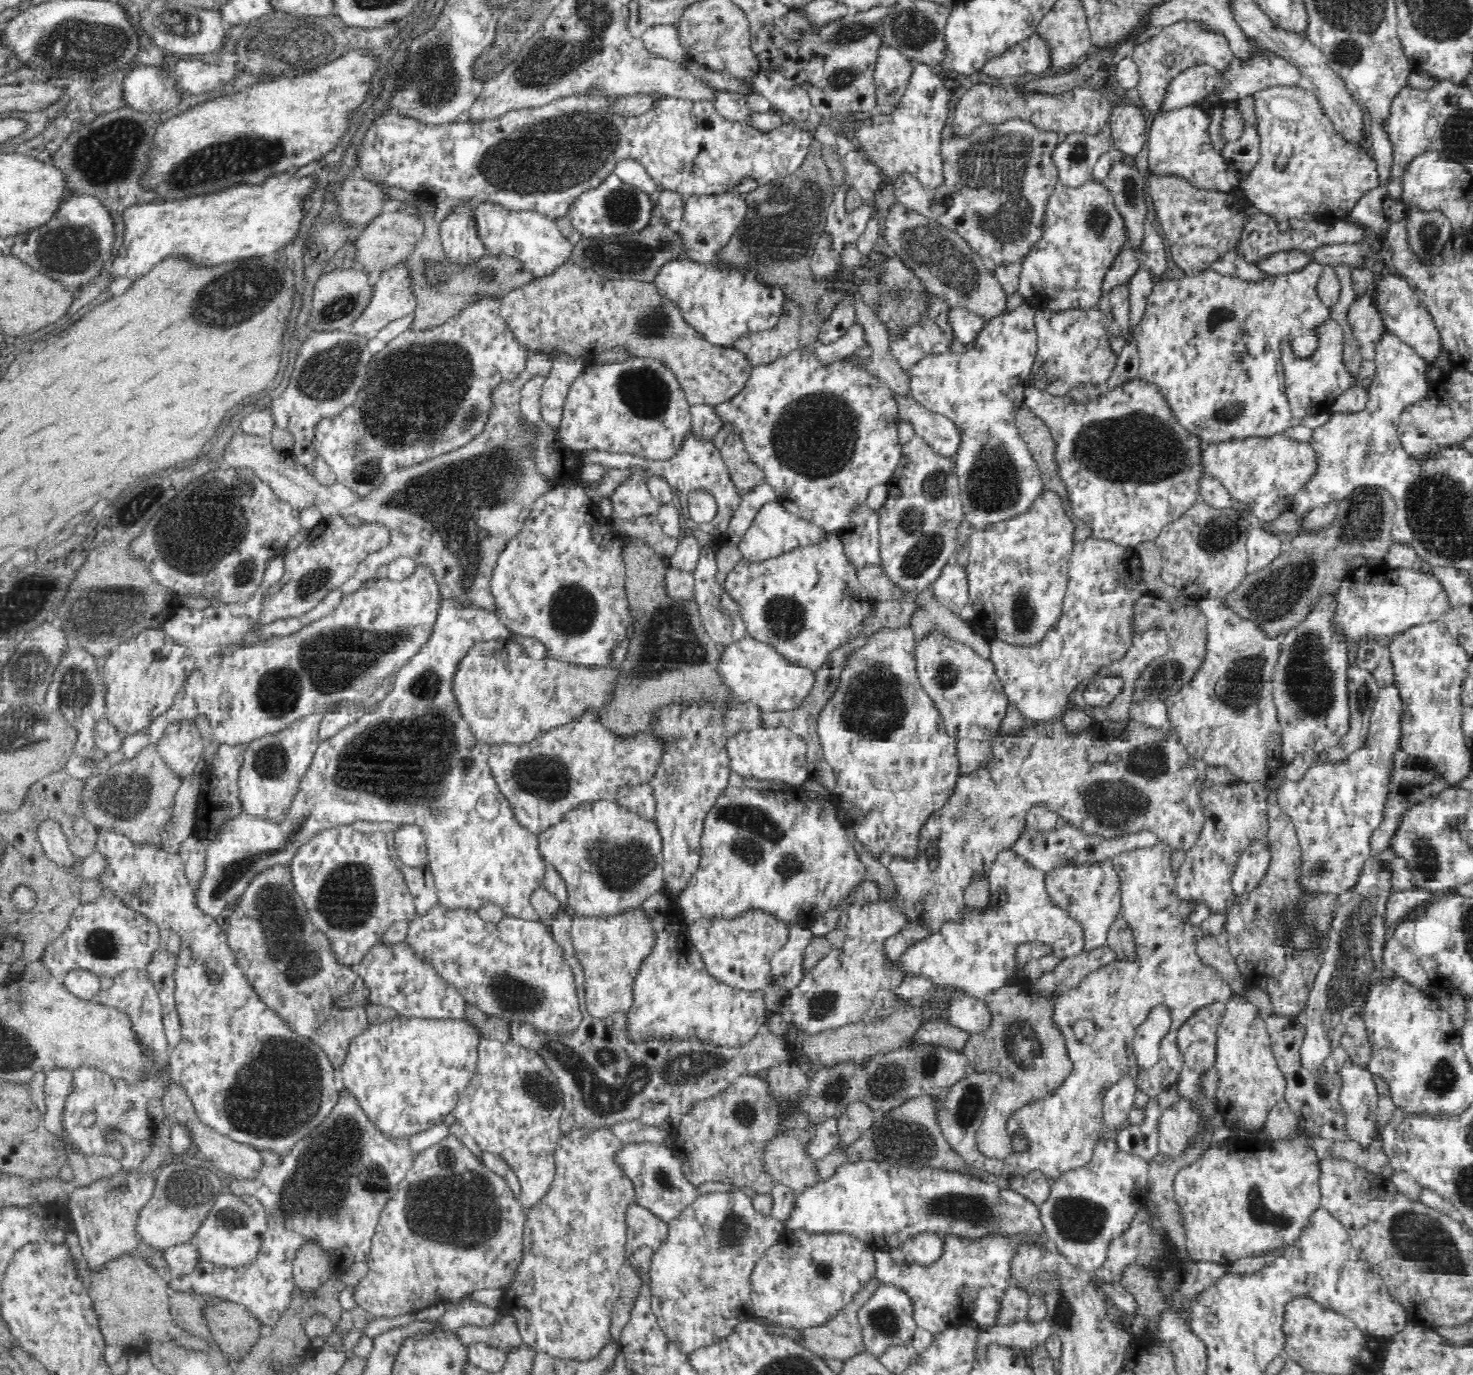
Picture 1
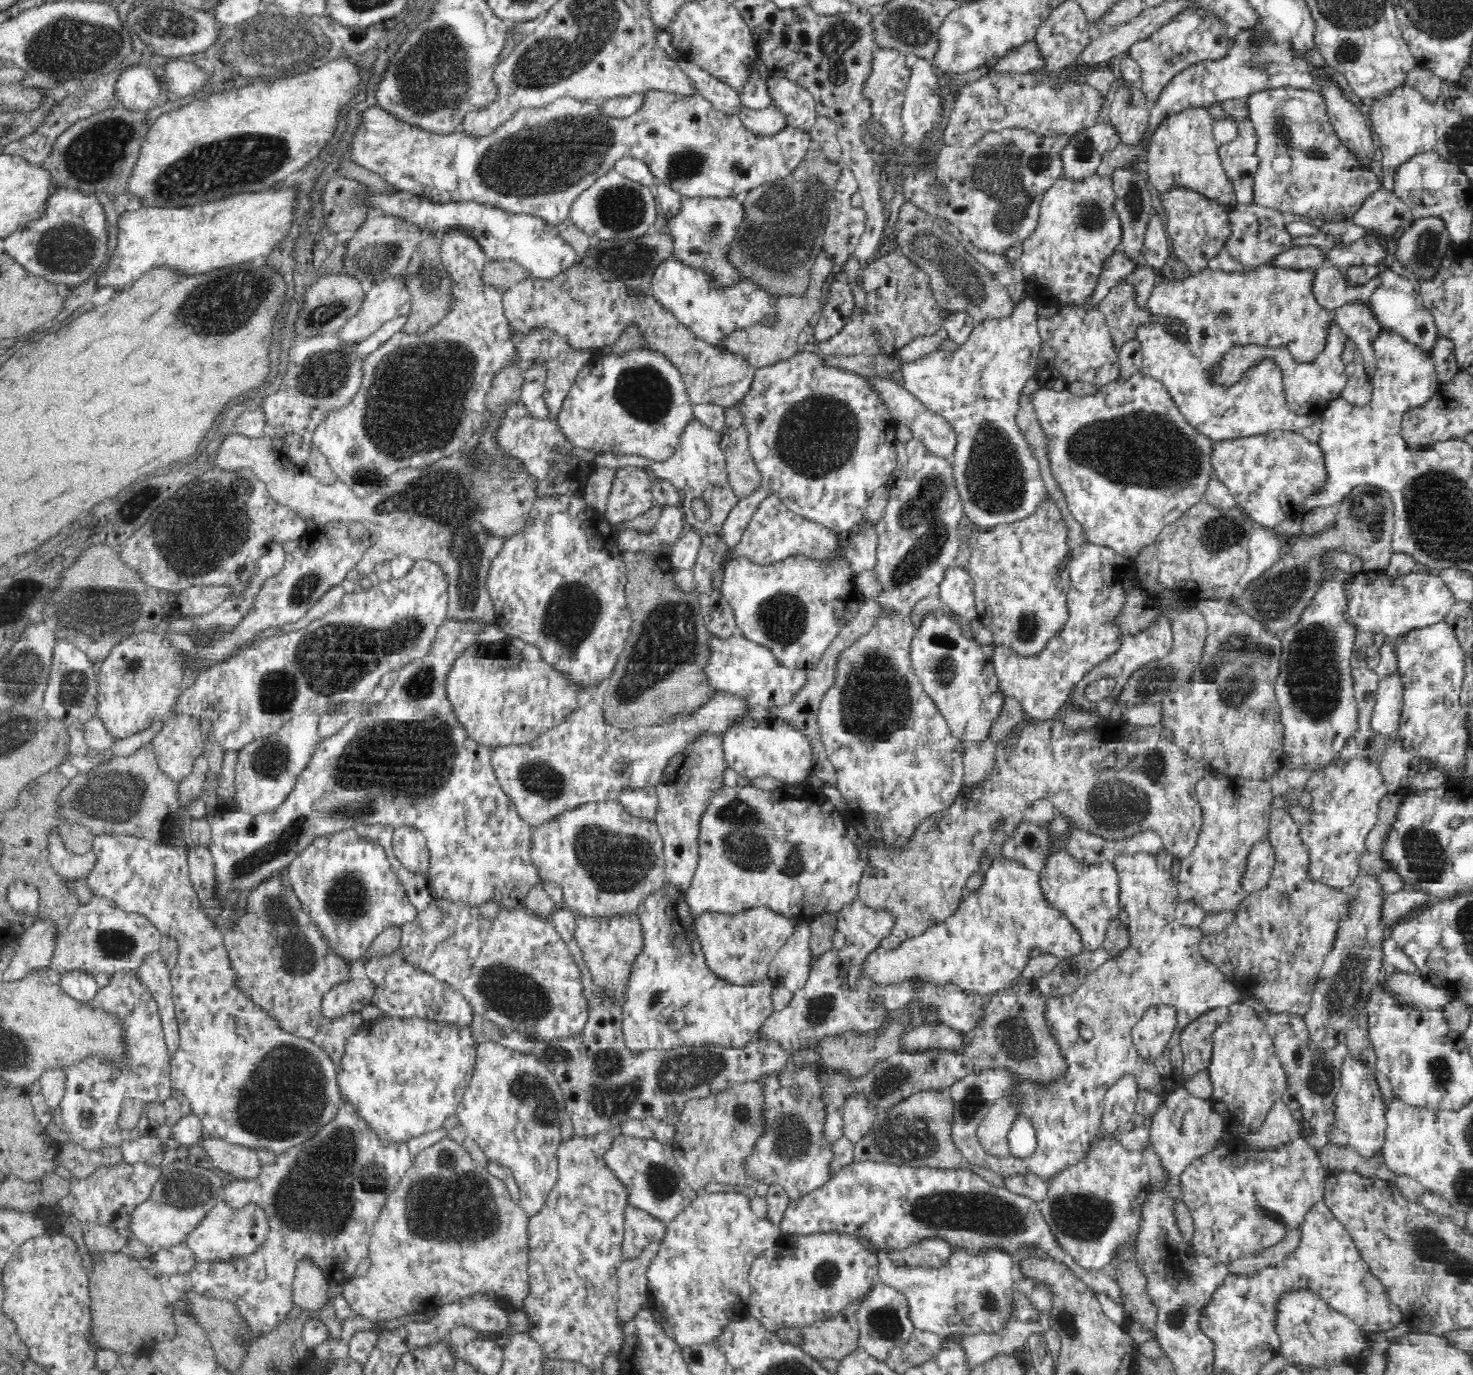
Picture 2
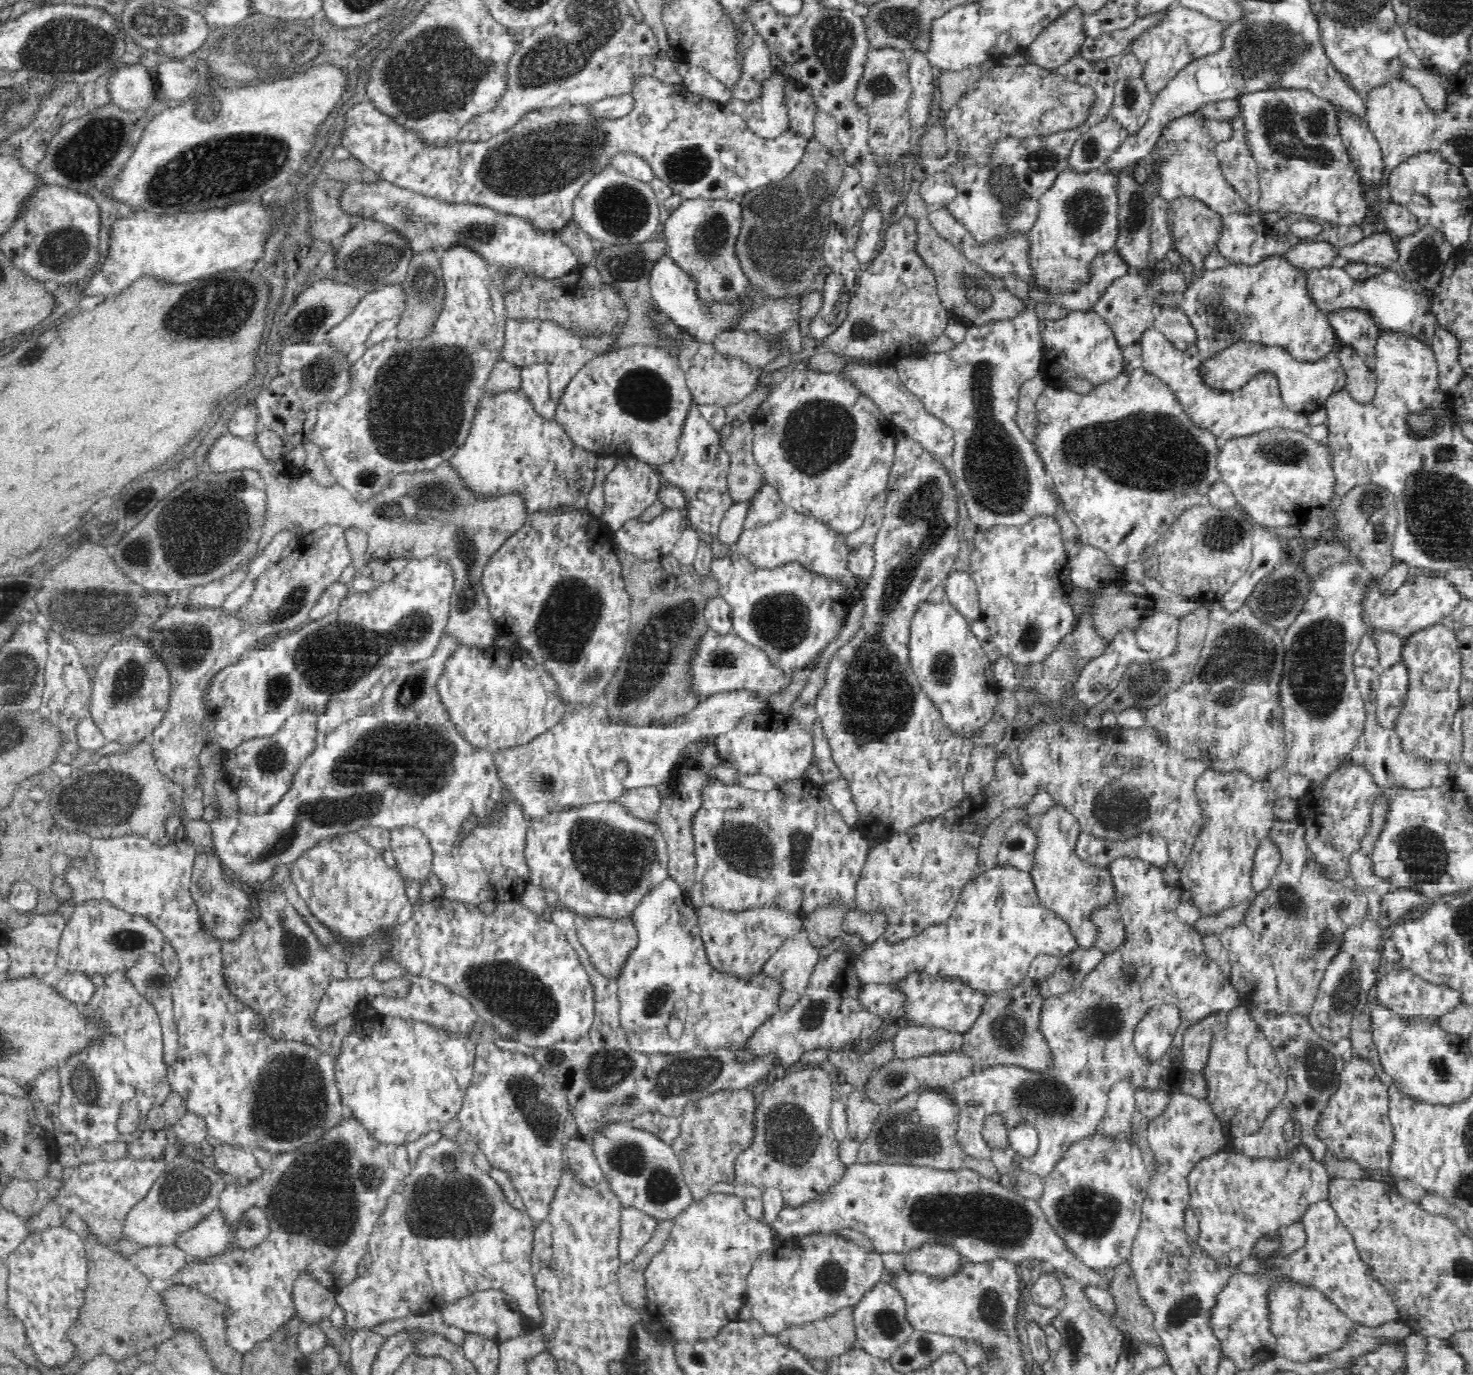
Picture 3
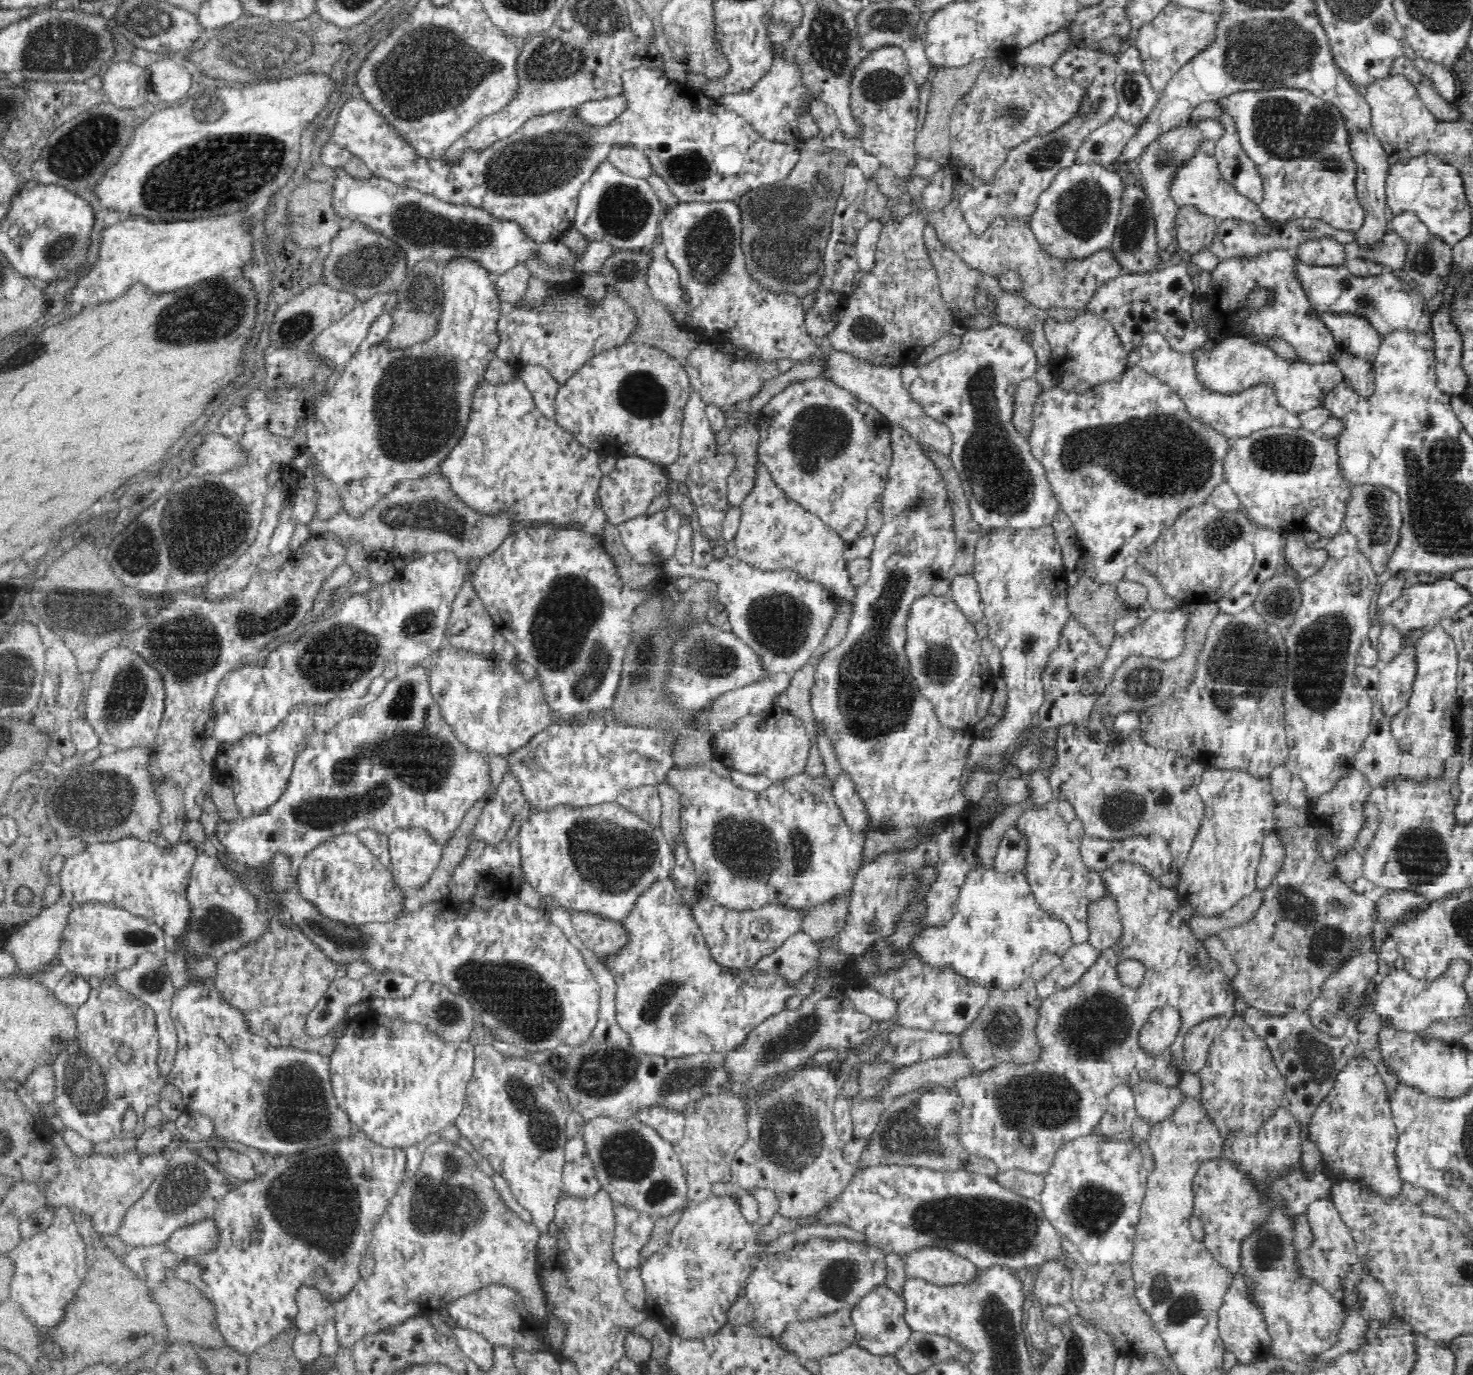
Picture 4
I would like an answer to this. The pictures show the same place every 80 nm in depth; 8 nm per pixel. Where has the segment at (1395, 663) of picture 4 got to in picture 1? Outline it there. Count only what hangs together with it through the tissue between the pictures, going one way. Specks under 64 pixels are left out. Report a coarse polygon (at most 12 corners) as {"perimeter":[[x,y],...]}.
{"perimeter":[[1380,689],[1362,752],[1285,779],[1276,810],[1306,891],[1352,890],[1392,790],[1400,696]]}

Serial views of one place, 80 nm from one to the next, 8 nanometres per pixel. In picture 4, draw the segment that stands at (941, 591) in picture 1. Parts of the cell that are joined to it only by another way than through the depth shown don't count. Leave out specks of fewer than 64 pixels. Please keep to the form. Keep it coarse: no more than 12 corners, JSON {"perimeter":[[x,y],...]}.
{"perimeter":[[953,574],[949,595],[966,618],[983,621],[972,575]]}

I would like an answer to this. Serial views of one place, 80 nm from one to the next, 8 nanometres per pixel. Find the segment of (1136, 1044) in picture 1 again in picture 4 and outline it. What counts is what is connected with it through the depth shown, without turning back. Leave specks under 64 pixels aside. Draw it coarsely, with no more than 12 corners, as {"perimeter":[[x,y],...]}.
{"perimeter":[[1157,1008],[1140,1032],[1140,1044],[1162,1055],[1180,1030],[1178,1010]]}

